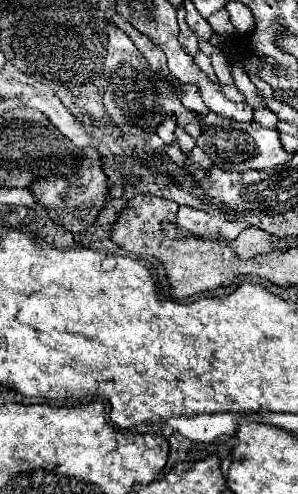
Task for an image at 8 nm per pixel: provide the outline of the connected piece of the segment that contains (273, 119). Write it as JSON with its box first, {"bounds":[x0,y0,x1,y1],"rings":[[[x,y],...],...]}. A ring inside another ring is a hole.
{"bounds":[254,108,278,128],"rings":[[[256,108],[254,110],[254,120],[262,126],[268,126],[268,128],[276,128],[278,126],[278,116],[274,112],[270,112],[268,108]]]}

